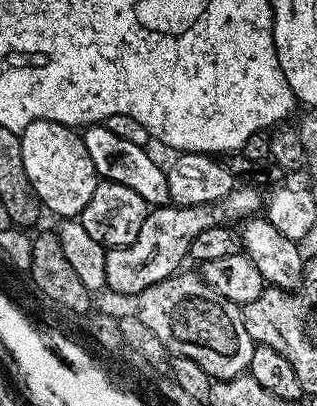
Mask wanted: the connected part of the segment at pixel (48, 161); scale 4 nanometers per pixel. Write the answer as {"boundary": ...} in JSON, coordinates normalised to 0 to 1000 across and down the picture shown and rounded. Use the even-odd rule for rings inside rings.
{"boundary":[[[107,298],[63,330],[76,421],[107,463],[107,483],[142,512],[148,505],[183,539],[233,539],[256,530],[315,443],[309,424],[290,411],[268,345],[233,328],[243,325],[218,308]]]}

